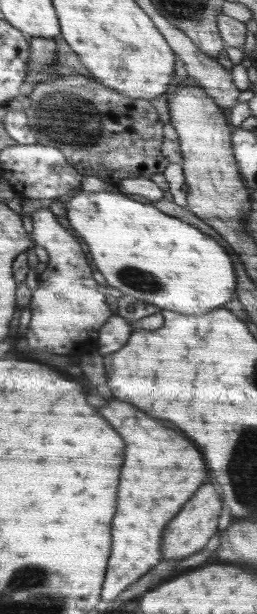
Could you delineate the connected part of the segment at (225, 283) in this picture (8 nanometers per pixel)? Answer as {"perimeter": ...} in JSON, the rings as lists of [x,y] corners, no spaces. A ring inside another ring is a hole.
{"perimeter":[[[80,190],[74,193],[71,198],[63,199],[65,209],[67,209],[66,217],[71,227],[77,232],[77,235],[87,243],[90,247],[91,259],[95,261],[95,269],[99,269],[107,283],[115,289],[121,290],[121,293],[129,293],[129,297],[135,297],[137,300],[145,301],[149,305],[157,305],[157,307],[163,307],[163,309],[173,309],[177,313],[185,313],[185,315],[203,315],[203,313],[209,313],[225,303],[229,303],[233,299],[233,295],[237,292],[237,269],[234,268],[233,257],[231,257],[228,251],[213,237],[206,234],[204,231],[199,231],[197,227],[189,225],[189,223],[183,223],[181,219],[173,217],[170,214],[163,213],[152,204],[144,204],[142,202],[133,200],[127,197],[127,194],[121,191],[103,191],[103,192],[84,192]]]}

